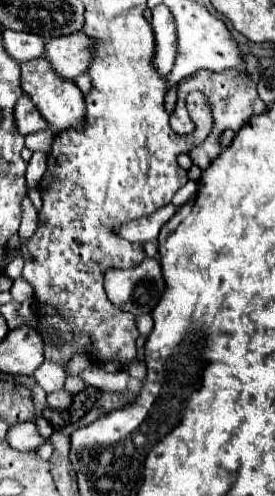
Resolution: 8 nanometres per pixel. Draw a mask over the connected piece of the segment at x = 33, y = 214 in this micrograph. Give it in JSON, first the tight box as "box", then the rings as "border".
{"box":[19,195,37,245],"border":[[[25,195],[23,205],[21,205],[21,225],[19,225],[21,245],[23,245],[23,241],[27,241],[27,239],[33,237],[35,229],[37,229],[37,209],[33,207],[31,199]]]}

